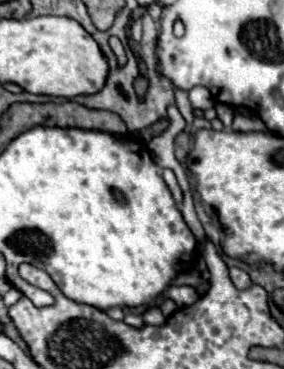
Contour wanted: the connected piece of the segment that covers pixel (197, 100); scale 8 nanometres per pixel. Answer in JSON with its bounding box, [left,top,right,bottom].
[190,86,215,110]

